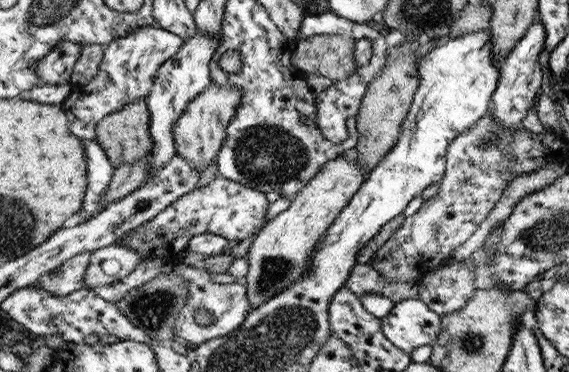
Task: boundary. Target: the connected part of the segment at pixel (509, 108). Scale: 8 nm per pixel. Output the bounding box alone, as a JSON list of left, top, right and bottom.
[490,22,546,127]

